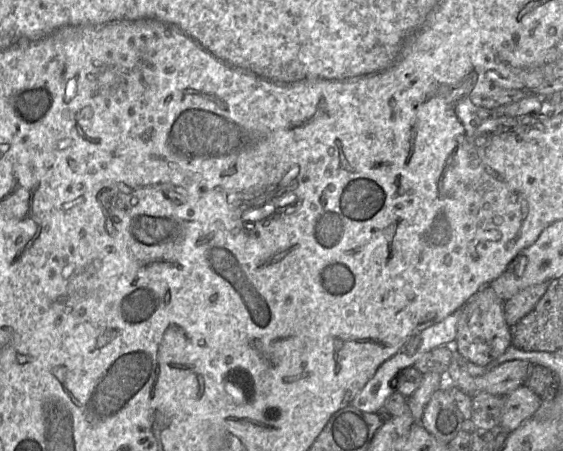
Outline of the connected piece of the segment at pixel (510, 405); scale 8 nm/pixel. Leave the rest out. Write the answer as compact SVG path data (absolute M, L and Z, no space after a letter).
M521 385L504 397L499 426L508 433L534 416L542 399L526 385Z

